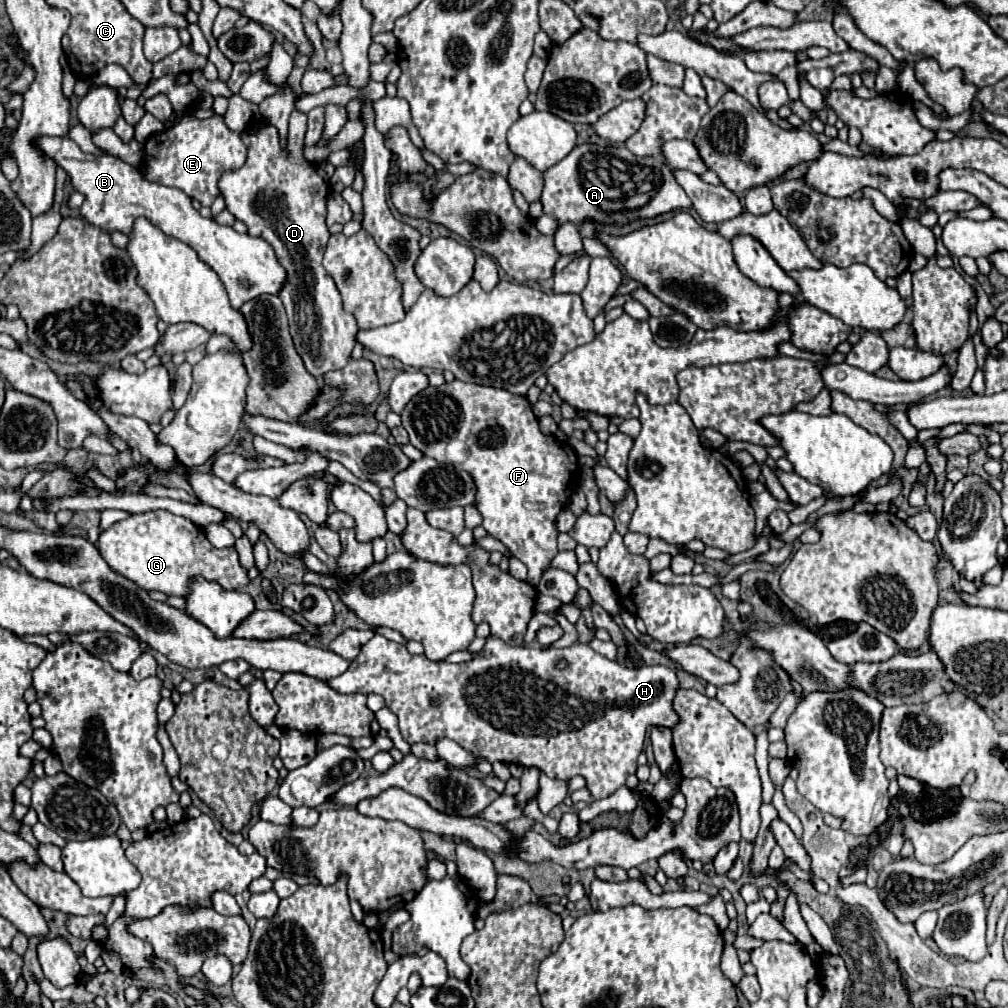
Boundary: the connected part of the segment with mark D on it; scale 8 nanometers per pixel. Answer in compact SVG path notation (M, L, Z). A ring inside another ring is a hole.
M296 110L290 116L288 152L280 148L278 130L272 124L262 122L242 132L242 140L248 146L248 160L238 172L222 174L220 192L226 200L226 208L248 226L248 234L260 236L274 246L288 274L286 288L282 288L278 296L288 314L290 334L306 370L322 378L322 374L346 366L356 344L358 324L354 316L342 308L340 292L332 276L322 268L322 254L330 238L326 226L326 196L330 184L326 184L316 174L316 168L302 158L304 134L306 114Z

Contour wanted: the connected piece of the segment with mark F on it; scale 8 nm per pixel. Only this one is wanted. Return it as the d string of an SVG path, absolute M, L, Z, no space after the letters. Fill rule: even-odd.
M452 380L440 388L428 386L414 396L402 412L402 426L410 434L410 444L426 456L462 468L474 476L474 482L478 484L476 508L484 518L484 530L528 566L526 582L538 586L542 572L556 556L556 516L568 504L578 486L580 470L574 450L556 436L546 436L540 432L538 418L534 416L526 396L516 396L492 386L468 384L462 380Z

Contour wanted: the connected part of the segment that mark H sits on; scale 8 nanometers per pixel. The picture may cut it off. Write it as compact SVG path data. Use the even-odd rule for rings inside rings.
M374 634L374 638L362 646L360 654L356 656L356 660L350 662L350 668L338 676L338 678L332 678L332 680L326 680L326 684L340 692L340 694L354 694L354 692L360 692L360 694L366 694L366 692L376 692L380 694L384 700L386 700L386 706L398 716L398 726L400 726L400 732L402 732L402 738L408 742L408 744L418 744L418 742L428 742L428 744L436 744L438 738L452 738L454 742L458 742L464 750L468 750L470 754L478 756L478 758L484 758L488 760L490 764L494 762L504 762L504 764L520 764L520 766L536 766L540 768L546 776L550 778L560 778L560 780L570 780L572 776L576 774L582 774L586 778L586 786L588 790L592 792L594 798L606 798L610 794L614 794L620 786L626 784L626 778L630 774L636 772L636 760L642 752L642 746L644 746L644 734L646 734L646 728L650 724L654 726L668 726L672 728L674 724L678 724L678 714L674 712L672 708L672 702L674 702L674 696L680 688L680 682L678 682L678 676L672 668L666 668L666 666L642 666L642 668L626 668L626 664L618 664L614 660L608 660L604 658L602 654L594 652L590 646L584 646L584 644L574 644L570 648L562 648L562 650L556 650L556 648L524 648L524 646L508 646L504 644L502 640L494 638L494 636L488 636L488 642L484 646L484 650L470 662L464 662L464 664L448 664L448 662L432 662L428 660L426 656L414 656L406 650L404 644L396 644L396 642L390 642L386 640L384 636L380 634ZM558 660L566 660L568 666L566 668L556 668L556 662Z

